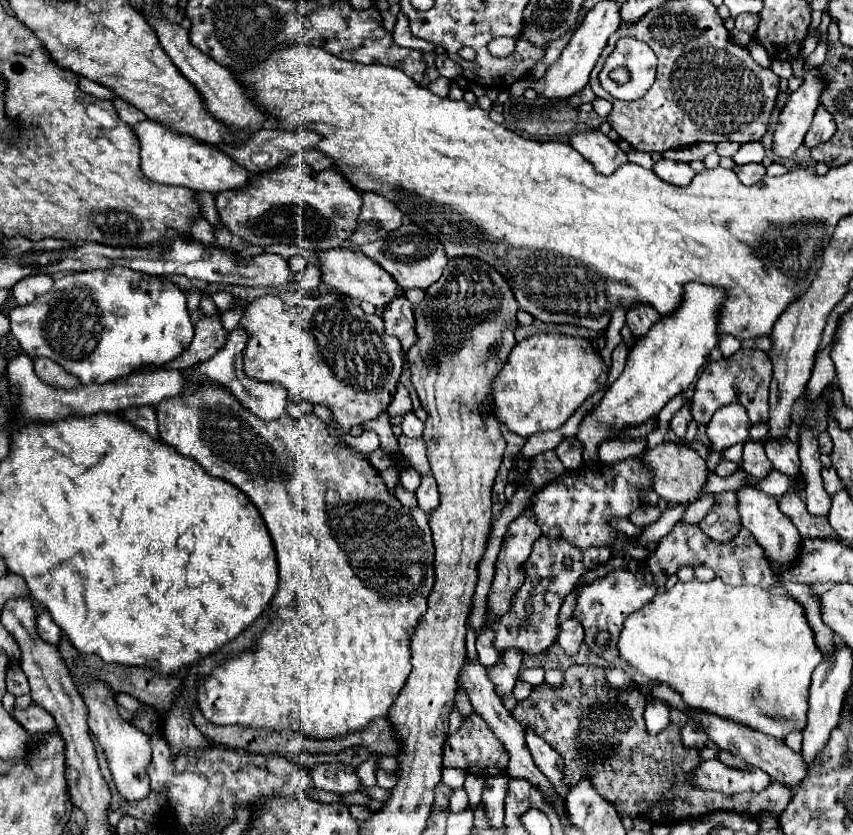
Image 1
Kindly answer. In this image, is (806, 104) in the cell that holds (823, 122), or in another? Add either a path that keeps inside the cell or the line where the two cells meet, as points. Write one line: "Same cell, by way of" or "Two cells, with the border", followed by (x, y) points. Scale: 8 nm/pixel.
Two cells, with the border (803, 144), (806, 133), (808, 132), (810, 125), (812, 124), (816, 109), (821, 104)

